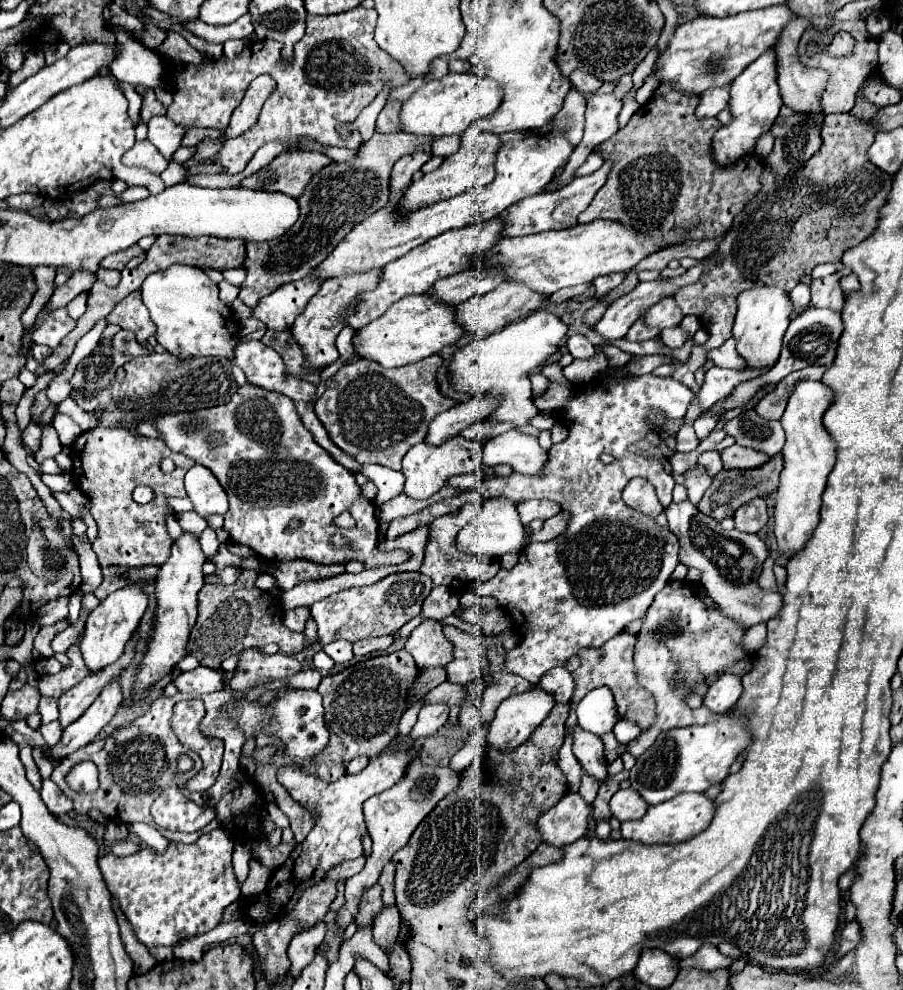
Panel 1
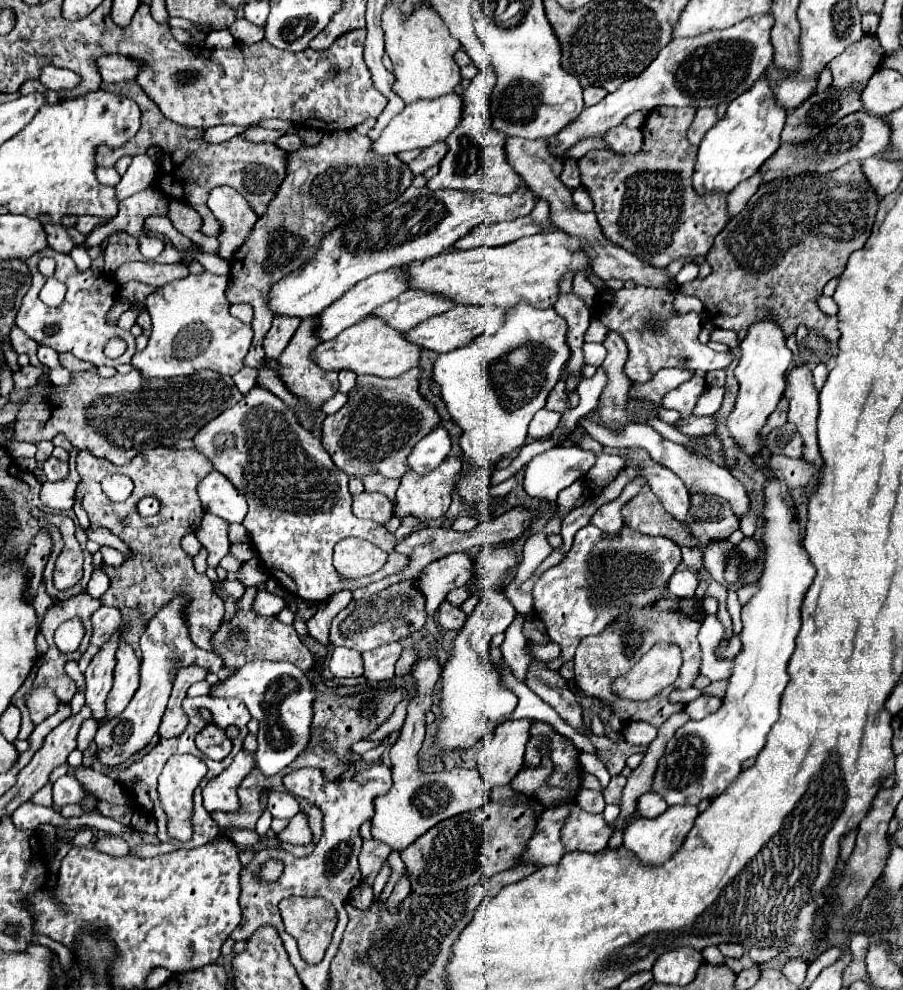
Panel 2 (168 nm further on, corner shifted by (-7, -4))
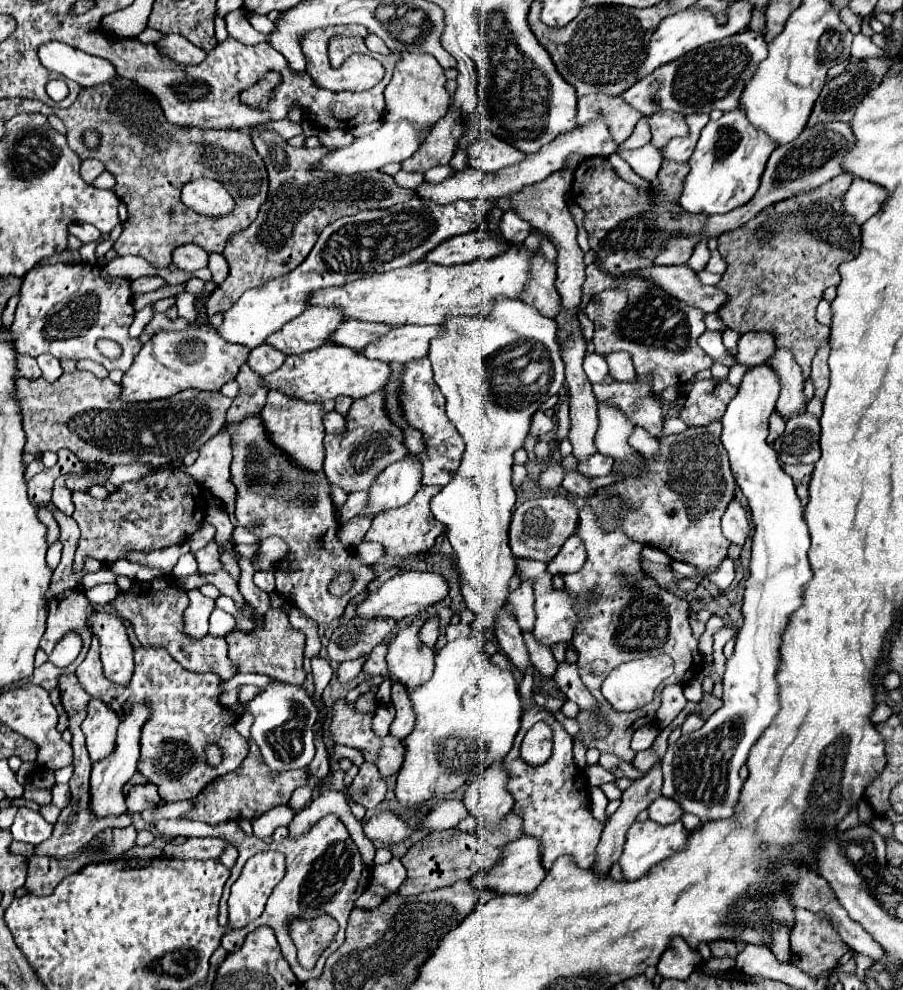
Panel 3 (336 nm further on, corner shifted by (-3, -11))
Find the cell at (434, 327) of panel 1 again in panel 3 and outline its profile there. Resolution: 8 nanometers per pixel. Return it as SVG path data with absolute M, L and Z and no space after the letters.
M327 343L303 355L289 355L275 373L263 379L269 389L279 389L291 397L299 397L305 401L325 401L325 399L335 399L337 395L349 395L351 399L367 397L373 391L383 389L389 383L389 377L391 377L389 363L381 363L379 359L369 359L361 351L345 345Z

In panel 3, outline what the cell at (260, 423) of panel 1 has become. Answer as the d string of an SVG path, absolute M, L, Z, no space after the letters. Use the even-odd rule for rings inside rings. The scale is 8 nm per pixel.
M249 415L239 423L225 423L225 427L231 435L233 447L231 481L237 487L237 525L257 535L259 543L267 537L281 537L289 547L287 555L275 567L275 591L317 623L331 623L333 619L339 619L345 605L367 589L377 571L373 565L361 563L359 553L347 549L339 541L339 521L327 475L323 471L299 467L285 451L275 447L261 415ZM337 571L353 571L357 579L343 597L333 597L327 591L327 585Z

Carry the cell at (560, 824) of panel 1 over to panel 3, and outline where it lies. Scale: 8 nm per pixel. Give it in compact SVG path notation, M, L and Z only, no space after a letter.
M523 835L517 841L509 843L499 859L499 863L491 871L481 871L473 885L479 889L493 889L495 893L533 893L535 887L545 879L547 871L541 863L541 843L531 835Z

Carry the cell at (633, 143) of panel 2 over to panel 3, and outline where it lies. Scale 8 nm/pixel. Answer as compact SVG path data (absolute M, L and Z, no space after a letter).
M643 145L643 147L631 149L631 151L629 151L629 149L619 149L617 155L619 155L621 159L625 159L637 175L641 175L643 179L651 181L652 187L657 189L659 185L657 181L657 171L659 171L661 161L663 161L659 149L655 149L653 145Z

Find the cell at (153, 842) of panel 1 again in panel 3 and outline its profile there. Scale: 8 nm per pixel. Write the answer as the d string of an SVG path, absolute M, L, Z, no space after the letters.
M21 807L17 817L15 817L15 823L11 825L11 833L13 833L15 841L39 845L39 843L43 843L45 839L51 837L53 825L47 823L41 813L31 811L27 807Z

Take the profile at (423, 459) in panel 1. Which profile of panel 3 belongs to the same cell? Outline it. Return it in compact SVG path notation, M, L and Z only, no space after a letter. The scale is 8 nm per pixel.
M425 485L419 489L419 493L407 505L401 505L397 509L389 509L389 511L383 511L381 515L377 515L373 519L371 529L367 531L365 539L379 541L385 547L387 555L391 555L391 557L415 555L415 553L429 551L435 545L435 539L445 531L445 525L439 523L429 511L429 499L433 495L437 495L439 489L441 489L439 485Z

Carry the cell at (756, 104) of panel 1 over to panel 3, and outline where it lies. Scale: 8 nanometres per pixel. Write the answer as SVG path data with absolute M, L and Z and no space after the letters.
M733 109L723 113L719 121L709 121L701 131L699 143L689 159L691 171L685 177L679 205L689 213L729 213L745 205L757 191L765 163L775 149L775 141L747 121L745 111Z

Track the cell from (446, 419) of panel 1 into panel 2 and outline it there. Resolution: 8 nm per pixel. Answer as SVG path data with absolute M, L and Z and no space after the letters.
M435 428L415 444L411 454L407 456L407 468L417 476L425 476L449 456L449 450L451 450L451 440L447 430Z

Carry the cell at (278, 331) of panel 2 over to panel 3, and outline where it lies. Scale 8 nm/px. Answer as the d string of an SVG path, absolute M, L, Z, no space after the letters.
M267 343L251 349L249 359L247 359L247 363L251 365L251 369L257 371L263 377L269 375L269 373L273 373L273 371L277 371L283 361L285 361L285 355L281 351L277 351L275 347L267 345Z

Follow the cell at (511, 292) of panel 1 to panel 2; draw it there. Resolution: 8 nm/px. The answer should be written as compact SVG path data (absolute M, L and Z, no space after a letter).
M453 306L449 312L443 312L439 316L431 316L423 320L423 324L403 332L403 336L417 344L423 350L429 352L449 352L453 348L461 348L463 344L469 344L477 334L495 334L505 320L503 308L487 308L487 306Z

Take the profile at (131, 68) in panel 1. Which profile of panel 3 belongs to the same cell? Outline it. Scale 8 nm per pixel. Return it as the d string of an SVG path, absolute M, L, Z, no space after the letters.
M59 41L39 47L39 59L47 69L73 79L83 87L109 83L117 77L115 67L108 60L73 49Z

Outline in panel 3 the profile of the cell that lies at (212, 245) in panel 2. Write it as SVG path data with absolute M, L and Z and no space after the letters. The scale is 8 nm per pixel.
M209 253L209 265L207 267L213 273L213 281L217 285L221 285L225 281L225 277L227 277L227 261L225 261L225 257L221 253Z

